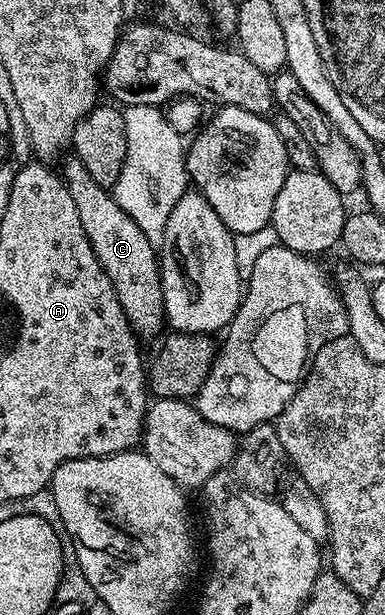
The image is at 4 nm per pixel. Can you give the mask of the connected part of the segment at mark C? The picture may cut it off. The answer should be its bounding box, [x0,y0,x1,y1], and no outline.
[59,156,166,335]

